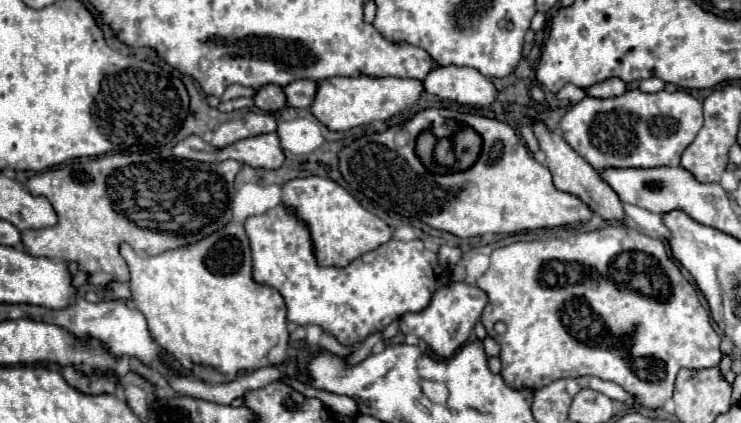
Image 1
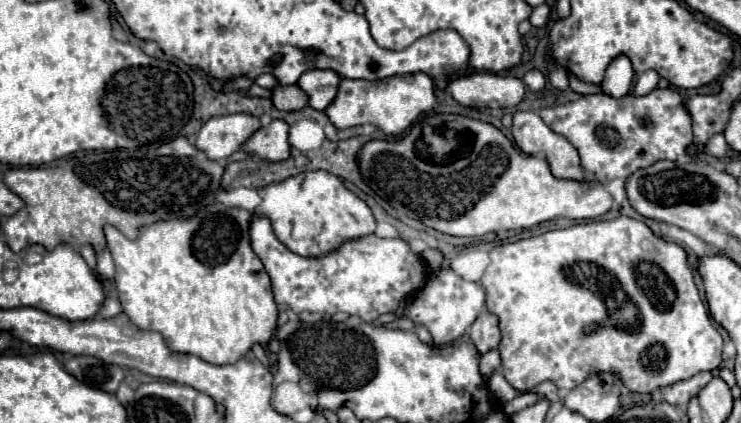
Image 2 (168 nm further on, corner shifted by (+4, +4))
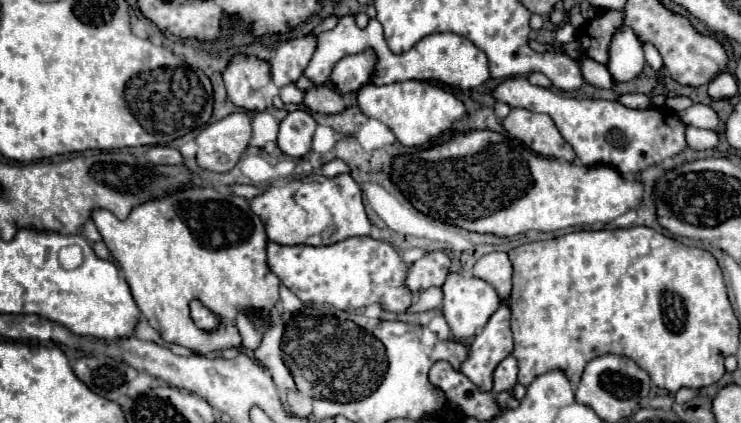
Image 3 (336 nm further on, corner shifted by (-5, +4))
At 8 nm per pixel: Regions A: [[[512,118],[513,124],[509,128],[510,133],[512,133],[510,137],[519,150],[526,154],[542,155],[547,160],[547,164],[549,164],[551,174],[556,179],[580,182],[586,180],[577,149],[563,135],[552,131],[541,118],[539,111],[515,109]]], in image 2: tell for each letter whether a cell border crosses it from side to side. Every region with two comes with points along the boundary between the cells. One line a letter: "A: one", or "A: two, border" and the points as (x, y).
A: one

